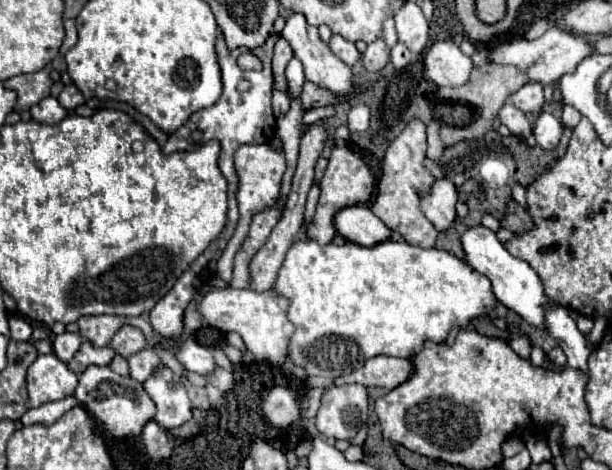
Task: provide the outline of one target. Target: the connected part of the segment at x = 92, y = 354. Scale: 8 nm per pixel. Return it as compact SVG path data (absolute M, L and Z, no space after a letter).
M84 341L80 355L84 355L84 361L88 365L110 365L116 351L112 351L112 347L94 347L90 341Z

